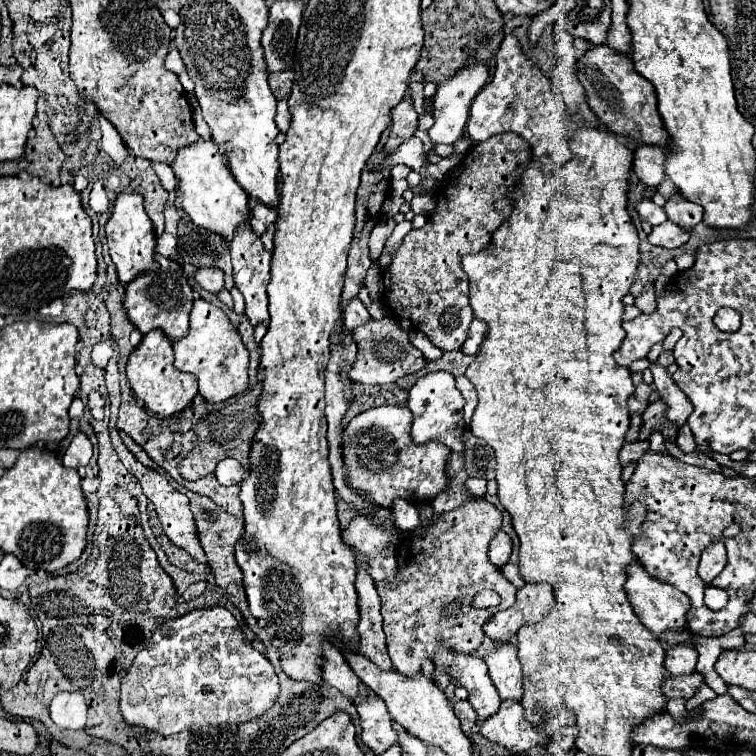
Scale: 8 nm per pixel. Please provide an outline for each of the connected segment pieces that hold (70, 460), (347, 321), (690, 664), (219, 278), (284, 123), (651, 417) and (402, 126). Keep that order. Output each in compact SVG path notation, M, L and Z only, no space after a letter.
M78 432L74 436L74 440L70 442L62 462L66 468L80 468L80 466L86 466L90 462L90 458L92 458L92 444L86 438L86 434Z
M352 298L348 308L344 308L344 328L354 330L356 326L360 326L368 320L370 320L370 314L368 314L364 302L360 298Z
M672 646L672 650L666 652L664 668L672 676L682 676L694 672L696 666L696 650L692 646Z
M214 266L214 268L196 270L194 278L196 278L196 282L198 282L202 288L206 288L206 290L212 292L212 294L218 294L218 292L224 290L224 272L222 272L220 268L216 268L216 266Z
M282 98L278 102L278 112L276 112L276 126L280 132L286 132L290 126L290 112L288 112L288 98Z
M656 400L656 402L652 402L652 404L646 408L646 412L642 414L644 426L642 426L640 438L648 438L648 436L650 436L652 432L656 432L656 430L662 430L664 436L668 436L668 438L672 438L672 440L676 438L678 428L674 426L674 430L672 430L672 422L668 422L668 418L664 418L664 406L666 406L666 402Z
M406 92L402 102L392 108L390 118L392 118L392 122L390 122L390 138L386 142L386 152L392 152L398 144L402 144L406 138L410 138L414 134L414 130L418 128L418 114L414 110L410 92Z

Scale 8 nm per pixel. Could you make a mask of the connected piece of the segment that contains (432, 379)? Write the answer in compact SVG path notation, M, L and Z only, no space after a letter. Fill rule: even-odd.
M432 372L422 378L410 388L408 394L408 408L414 416L412 422L412 440L418 444L436 440L440 444L446 444L452 452L464 454L464 444L462 444L462 434L466 430L466 422L462 418L462 408L464 408L464 396L458 392L454 386L454 376L448 372Z

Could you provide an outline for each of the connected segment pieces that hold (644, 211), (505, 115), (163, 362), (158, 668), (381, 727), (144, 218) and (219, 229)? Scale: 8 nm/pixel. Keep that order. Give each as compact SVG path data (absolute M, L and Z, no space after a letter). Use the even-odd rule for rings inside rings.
M642 200L642 202L636 206L636 210L638 210L640 220L642 220L642 222L644 222L644 220L650 222L652 226L658 226L658 224L662 224L662 222L668 220L666 214L664 214L664 208L658 206L658 204L654 204L652 200Z
M506 32L504 42L496 54L492 80L474 98L468 118L468 136L476 144L500 132L516 132L530 142L534 156L542 162L544 170L558 170L572 158L568 148L570 130L566 126L568 118L564 110L566 104L558 94L552 92L550 80L522 54L518 40Z
M152 330L142 338L140 346L132 350L132 354L128 356L128 364L126 364L126 376L128 376L128 382L132 384L134 394L144 402L144 406L150 412L156 412L166 418L184 410L198 392L198 382L194 374L176 370L172 362L174 362L172 342L164 338L164 332Z
M210 606L210 608L202 608L202 610L192 610L184 616L178 618L170 618L166 622L162 622L156 632L152 634L152 638L148 640L148 644L144 646L144 650L140 650L140 654L136 654L132 666L126 670L124 678L122 678L122 688L120 688L120 712L124 716L124 722L128 726L138 726L144 730L154 730L160 734L178 734L184 730L190 730L192 726L220 726L220 724L242 724L248 722L252 718L258 718L262 714L266 714L274 704L276 698L280 694L280 684L278 684L278 676L270 664L270 660L266 656L262 656L252 642L246 638L246 634L242 632L242 628L238 626L236 618L232 616L230 610L226 610L224 606Z
M368 696L356 706L362 726L362 742L374 750L374 754L384 752L396 744L396 732L392 728L392 718L378 696Z
M120 192L116 196L112 214L110 214L108 224L106 224L106 238L108 238L110 258L116 264L118 278L120 278L120 282L124 286L142 272L158 270L158 264L152 258L154 256L154 246L156 246L154 226L152 226L152 220L148 218L148 214L144 212L144 202L142 202L142 198L138 194Z
M198 138L198 142L194 142L192 146L180 148L170 166L178 180L176 192L182 198L182 208L192 218L192 222L210 232L220 234L226 240L232 240L234 228L238 224L248 222L250 208L248 208L248 194L234 180L226 154L220 152L220 146L216 146L212 138L210 140Z

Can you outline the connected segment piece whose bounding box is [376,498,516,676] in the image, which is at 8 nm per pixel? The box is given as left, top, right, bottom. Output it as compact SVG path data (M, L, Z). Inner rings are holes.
M486 498L468 500L452 512L434 518L434 524L422 532L408 532L400 542L396 558L400 574L394 584L376 582L382 600L382 628L386 646L396 670L406 676L416 676L424 660L432 660L434 648L446 644L456 652L474 652L484 638L482 624L498 610L510 608L516 598L516 586L510 584L500 568L488 560L488 548L502 524L502 512ZM490 588L500 594L500 604L494 608L474 608L474 596ZM452 602L462 602L462 612L456 618L442 614L442 608Z

